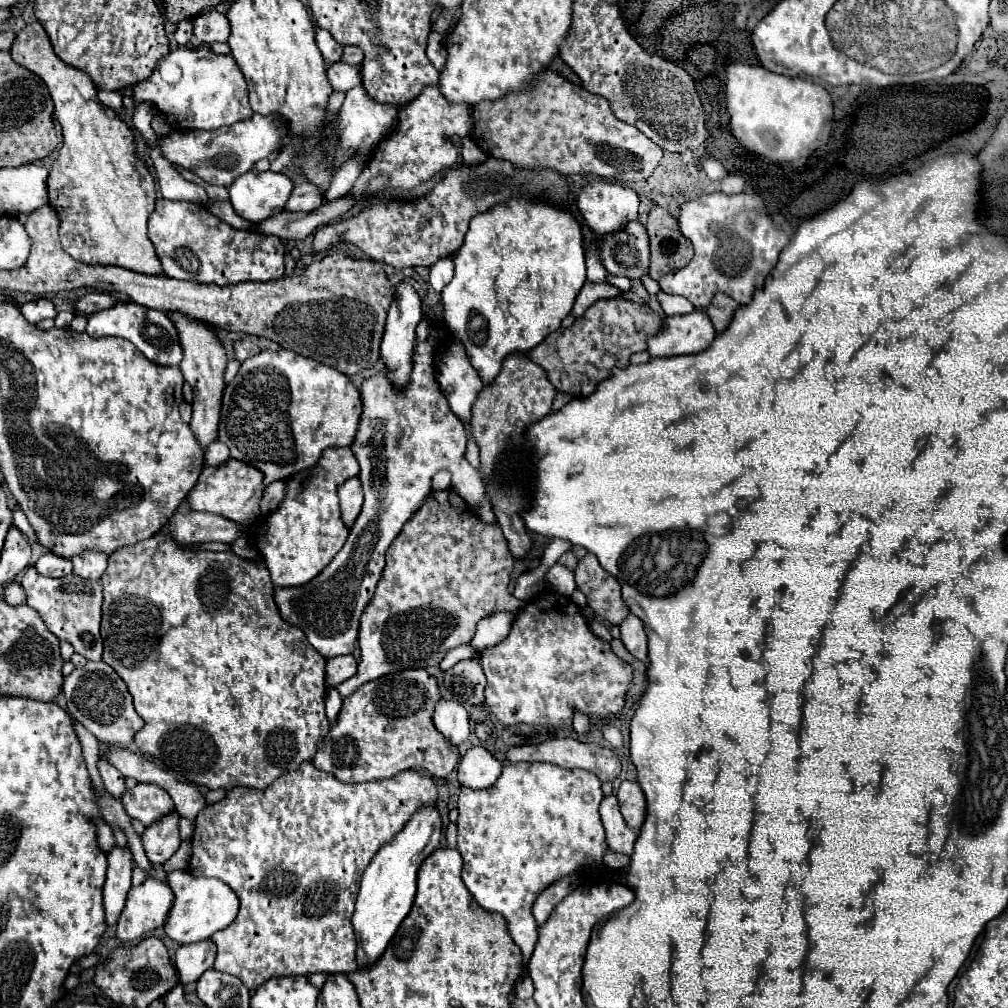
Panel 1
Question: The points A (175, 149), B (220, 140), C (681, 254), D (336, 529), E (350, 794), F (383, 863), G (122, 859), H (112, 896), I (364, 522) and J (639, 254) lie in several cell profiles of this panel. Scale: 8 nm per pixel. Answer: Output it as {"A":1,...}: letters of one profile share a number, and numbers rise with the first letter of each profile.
{"A":1,"B":1,"C":2,"D":3,"E":4,"F":5,"G":6,"H":6,"I":7,"J":8}

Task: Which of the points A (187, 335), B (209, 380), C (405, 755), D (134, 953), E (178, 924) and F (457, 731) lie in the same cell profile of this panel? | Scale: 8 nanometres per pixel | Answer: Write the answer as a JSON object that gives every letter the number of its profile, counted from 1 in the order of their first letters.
{"A":1,"B":1,"C":2,"D":3,"E":4,"F":5}

